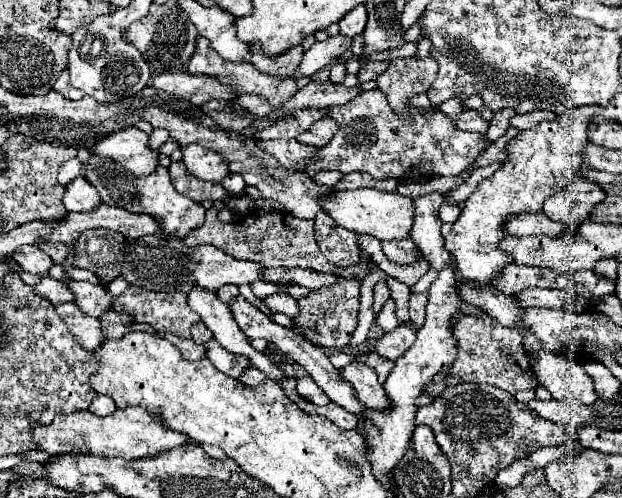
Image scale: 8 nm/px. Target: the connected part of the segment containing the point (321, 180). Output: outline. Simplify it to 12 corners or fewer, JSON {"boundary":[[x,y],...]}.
{"boundary":[[318,172],[314,176],[316,184],[324,184],[334,188],[342,174],[330,172]]}

